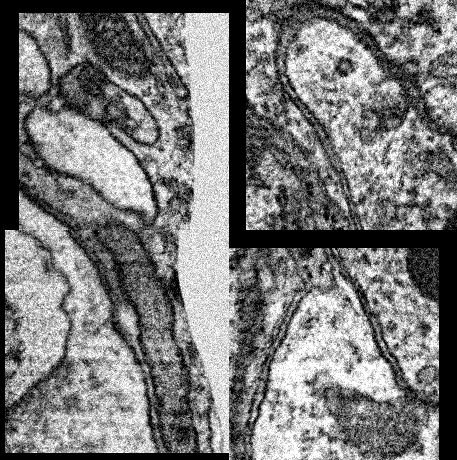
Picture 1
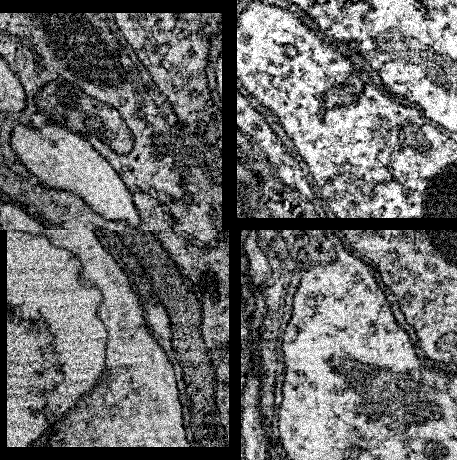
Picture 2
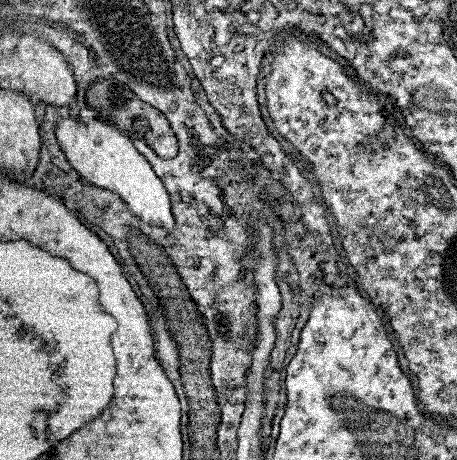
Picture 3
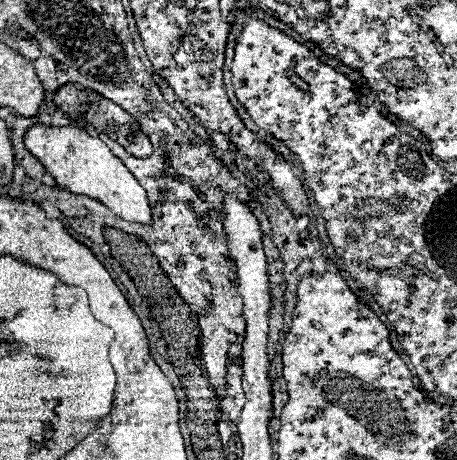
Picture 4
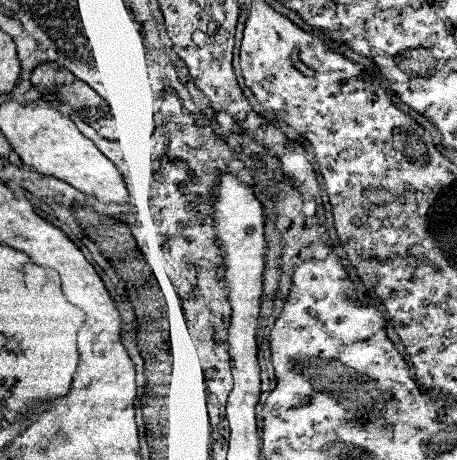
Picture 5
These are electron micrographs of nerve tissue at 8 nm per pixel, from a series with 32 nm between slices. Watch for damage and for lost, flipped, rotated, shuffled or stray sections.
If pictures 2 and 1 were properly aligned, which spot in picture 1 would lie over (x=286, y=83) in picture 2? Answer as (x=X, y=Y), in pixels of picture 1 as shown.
(x=338, y=97)

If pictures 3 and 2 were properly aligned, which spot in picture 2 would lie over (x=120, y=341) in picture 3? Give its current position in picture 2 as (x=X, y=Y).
(x=108, y=312)

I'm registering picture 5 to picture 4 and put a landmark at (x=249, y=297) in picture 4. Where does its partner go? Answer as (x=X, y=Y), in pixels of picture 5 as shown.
(x=238, y=282)

